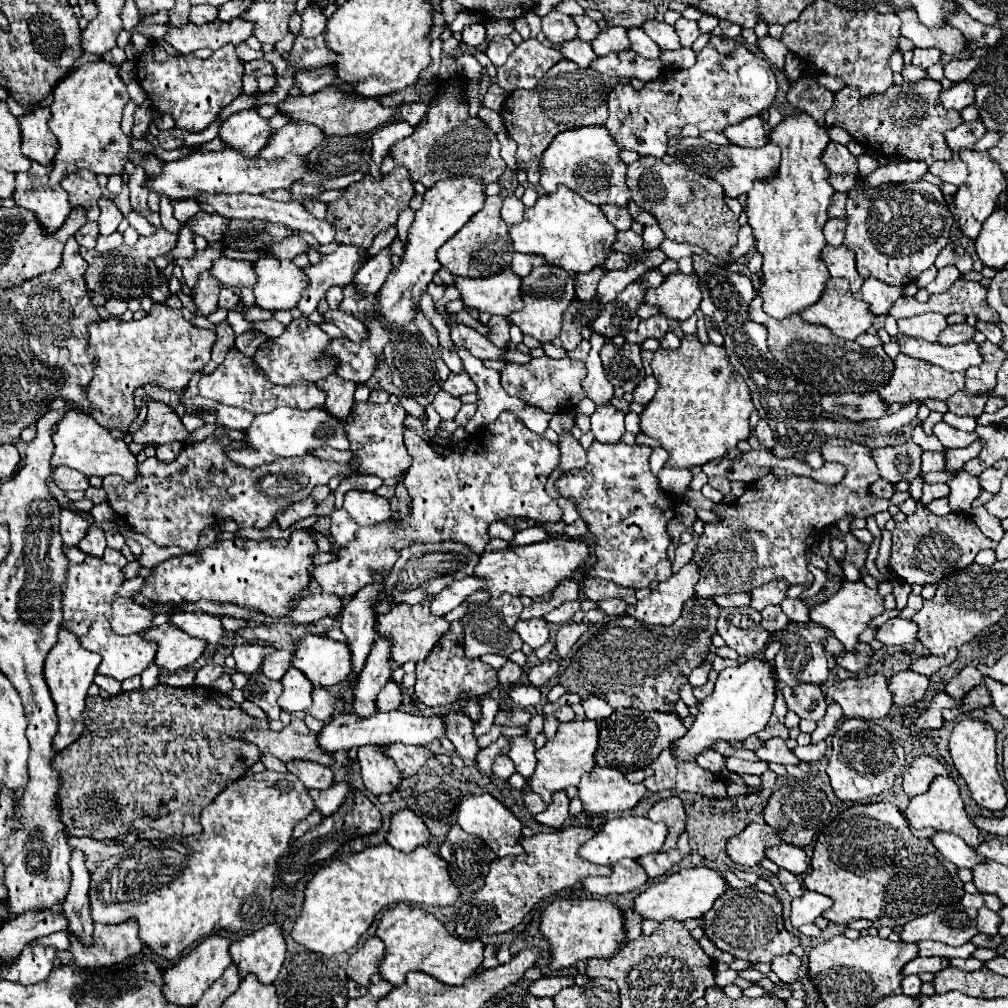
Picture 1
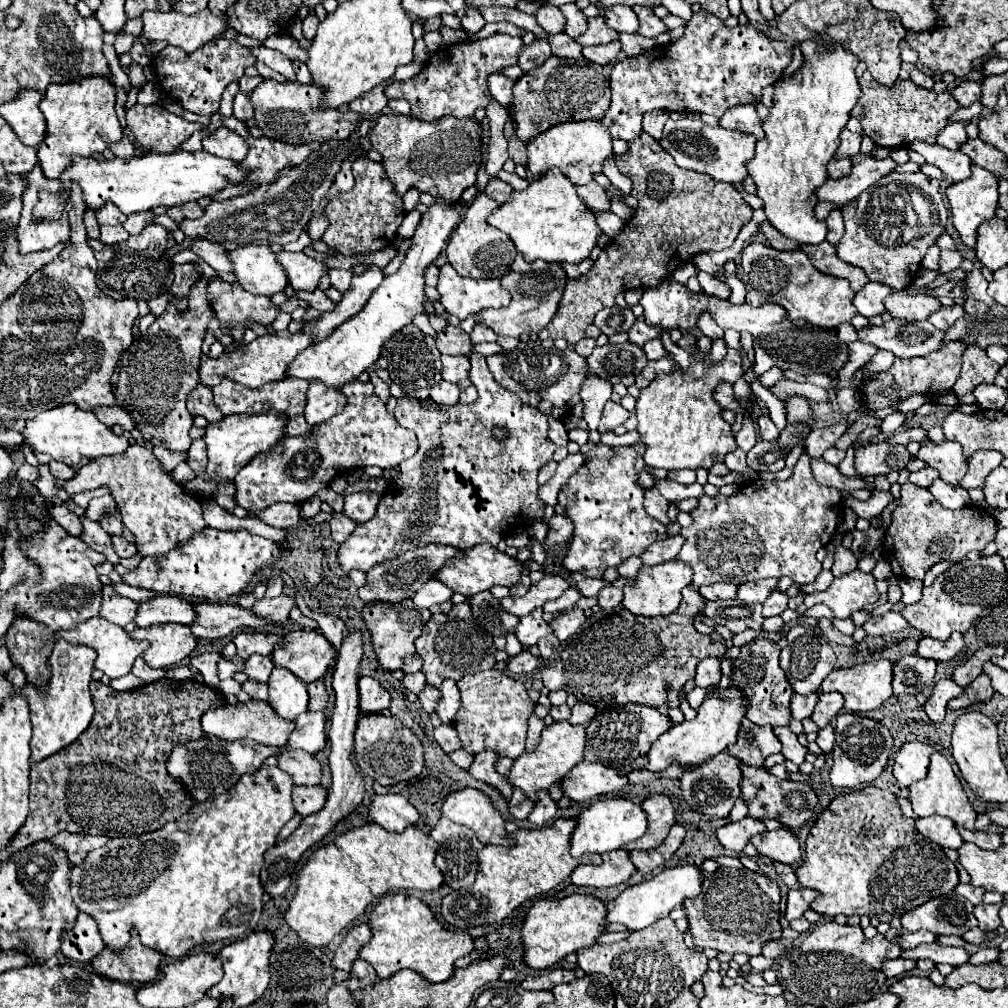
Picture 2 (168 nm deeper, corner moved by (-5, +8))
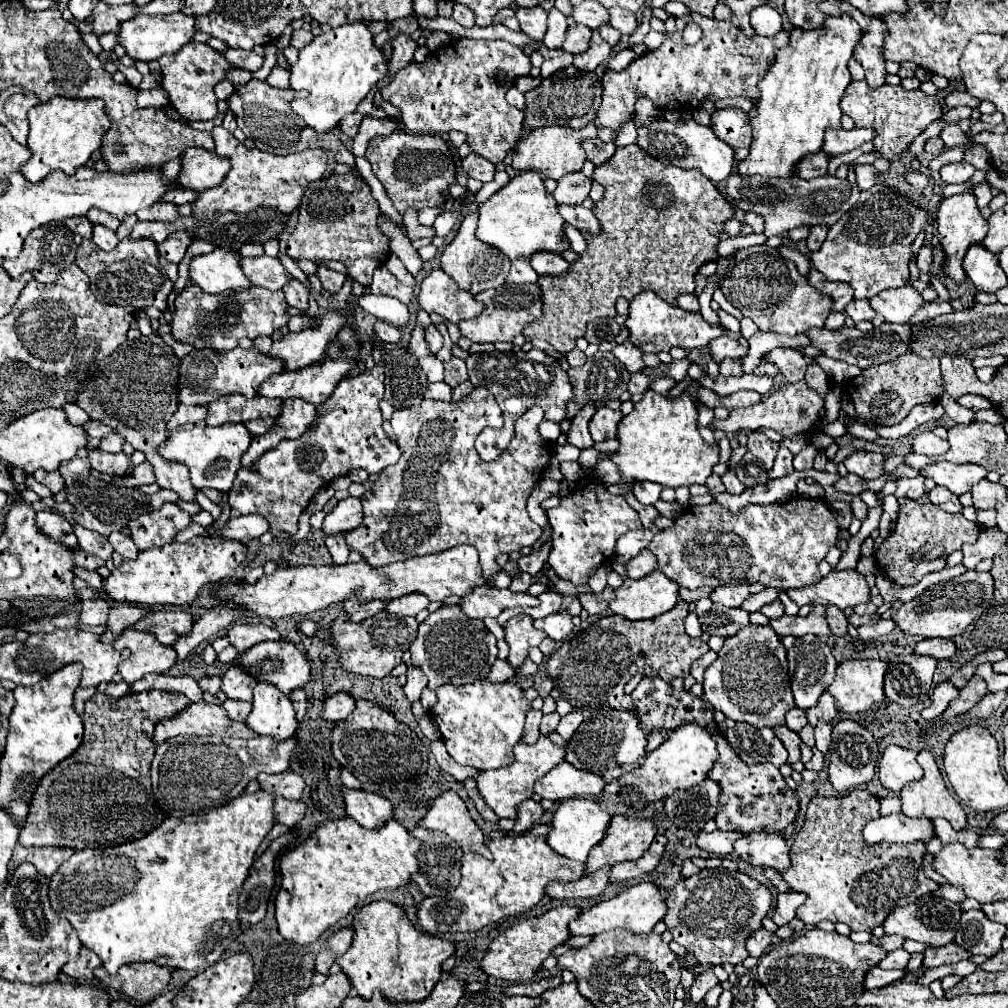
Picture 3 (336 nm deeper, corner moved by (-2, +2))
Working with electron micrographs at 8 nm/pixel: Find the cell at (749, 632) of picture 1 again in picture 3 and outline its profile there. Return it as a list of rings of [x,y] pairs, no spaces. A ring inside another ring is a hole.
[[[712,604],[712,608],[700,618],[702,632],[718,634],[718,636],[734,636],[742,628],[750,626],[750,612],[742,608],[726,608],[720,604]]]

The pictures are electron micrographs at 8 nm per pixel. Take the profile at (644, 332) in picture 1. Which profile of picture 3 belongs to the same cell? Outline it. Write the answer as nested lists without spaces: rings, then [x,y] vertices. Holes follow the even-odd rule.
[[[626,340],[626,342],[618,344],[612,352],[616,354],[616,358],[618,358],[620,362],[626,364],[626,368],[628,368],[632,374],[634,374],[634,372],[640,372],[640,370],[644,368],[644,362],[642,362],[642,354],[644,354],[644,352],[642,352],[640,346],[634,346],[632,340]]]

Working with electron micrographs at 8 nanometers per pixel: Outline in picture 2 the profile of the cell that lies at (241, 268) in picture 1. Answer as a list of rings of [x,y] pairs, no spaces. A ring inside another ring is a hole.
[[[197,236],[197,238],[191,242],[189,250],[193,250],[193,252],[195,252],[203,262],[207,262],[213,270],[217,270],[217,272],[231,272],[231,262],[229,262],[229,258],[227,258],[227,250],[223,250],[219,244],[209,242],[207,238]]]

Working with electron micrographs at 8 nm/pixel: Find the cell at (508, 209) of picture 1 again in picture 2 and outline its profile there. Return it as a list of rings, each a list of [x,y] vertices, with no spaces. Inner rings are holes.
[[[491,178],[489,182],[487,182],[487,186],[485,186],[485,190],[483,190],[487,196],[491,196],[493,200],[497,200],[497,202],[505,202],[507,200],[507,196],[511,194],[511,186],[507,184],[507,182],[501,182],[499,178]]]

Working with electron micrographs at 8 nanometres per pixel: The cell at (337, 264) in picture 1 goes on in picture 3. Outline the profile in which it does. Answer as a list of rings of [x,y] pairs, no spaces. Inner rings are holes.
[[[258,256],[258,258],[242,258],[244,274],[248,274],[254,286],[262,286],[268,290],[282,290],[292,282],[292,274],[284,268],[280,258]]]

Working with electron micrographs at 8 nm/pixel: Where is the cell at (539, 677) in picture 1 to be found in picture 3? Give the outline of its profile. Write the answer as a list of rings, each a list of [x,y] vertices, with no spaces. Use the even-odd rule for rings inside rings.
[[[496,660],[494,668],[488,674],[490,682],[504,682],[504,680],[512,680],[516,676],[516,670],[512,670],[508,660]]]

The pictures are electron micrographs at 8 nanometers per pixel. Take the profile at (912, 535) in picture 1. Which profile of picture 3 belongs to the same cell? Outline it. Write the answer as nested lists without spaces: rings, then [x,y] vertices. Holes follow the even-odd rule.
[[[926,496],[918,500],[900,498],[898,504],[900,512],[896,528],[880,544],[876,552],[876,564],[884,572],[884,576],[900,586],[914,586],[924,578],[924,574],[942,570],[946,566],[946,558],[954,550],[962,550],[964,544],[974,544],[982,532],[976,522],[966,520],[962,514],[950,514],[940,510]]]

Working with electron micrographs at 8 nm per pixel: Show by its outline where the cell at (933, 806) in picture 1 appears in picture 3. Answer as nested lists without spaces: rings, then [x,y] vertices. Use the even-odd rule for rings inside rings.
[[[922,750],[918,754],[918,764],[924,768],[924,776],[922,780],[918,782],[910,782],[904,786],[904,790],[900,790],[900,800],[902,800],[902,812],[910,818],[946,818],[954,830],[964,830],[966,828],[966,814],[960,806],[960,802],[950,794],[942,774],[940,774],[940,768],[934,760],[934,756],[928,752],[928,750]]]

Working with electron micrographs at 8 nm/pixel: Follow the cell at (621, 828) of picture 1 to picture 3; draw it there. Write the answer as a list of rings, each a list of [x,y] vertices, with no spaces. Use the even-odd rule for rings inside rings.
[[[572,798],[566,802],[560,802],[556,812],[554,812],[554,820],[552,820],[552,830],[548,834],[548,844],[552,846],[552,850],[556,850],[558,854],[576,860],[576,862],[586,862],[588,860],[588,852],[598,846],[610,826],[612,816],[608,812],[604,812],[600,808],[598,802],[594,800],[586,800],[586,798]]]

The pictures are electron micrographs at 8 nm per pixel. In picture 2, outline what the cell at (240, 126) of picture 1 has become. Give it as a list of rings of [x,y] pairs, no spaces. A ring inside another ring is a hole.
[[[217,128],[211,136],[203,138],[203,150],[211,152],[213,156],[229,158],[235,162],[241,162],[243,156],[247,156],[247,142],[239,138],[239,134],[227,130],[227,128]]]

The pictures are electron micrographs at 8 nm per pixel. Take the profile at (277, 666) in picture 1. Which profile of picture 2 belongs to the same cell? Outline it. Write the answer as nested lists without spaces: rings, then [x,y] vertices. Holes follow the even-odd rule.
[[[255,654],[251,658],[245,660],[245,668],[243,672],[247,674],[247,678],[251,680],[257,680],[257,682],[267,682],[269,680],[269,674],[275,666],[271,664],[271,656],[261,656],[261,654]]]

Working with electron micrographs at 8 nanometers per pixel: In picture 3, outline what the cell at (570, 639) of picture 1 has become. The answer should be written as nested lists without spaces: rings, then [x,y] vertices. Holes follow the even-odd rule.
[[[558,612],[558,614],[550,614],[546,618],[534,620],[534,626],[538,630],[544,630],[552,640],[560,642],[572,632],[574,624],[572,624],[572,616],[568,612]]]

